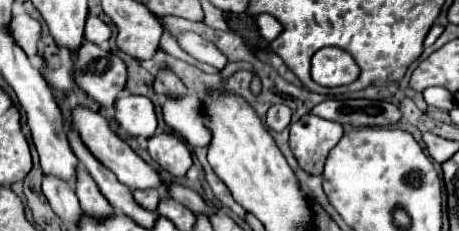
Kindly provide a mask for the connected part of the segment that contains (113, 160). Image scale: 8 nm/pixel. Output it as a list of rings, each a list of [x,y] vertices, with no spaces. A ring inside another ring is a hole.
[[[74,107],[74,111],[72,111],[72,121],[74,121],[74,129],[78,129],[80,139],[86,143],[86,147],[92,151],[92,155],[94,155],[104,167],[108,167],[126,187],[130,187],[132,191],[134,191],[134,189],[148,189],[148,187],[152,187],[152,189],[158,189],[158,191],[162,193],[162,195],[160,195],[162,199],[168,197],[168,195],[166,195],[166,183],[162,181],[160,173],[158,173],[156,169],[152,169],[142,157],[138,157],[138,155],[130,149],[130,145],[128,145],[124,139],[120,139],[120,137],[116,135],[116,131],[110,129],[108,121],[106,121],[102,115],[92,113],[92,111],[86,109],[86,107]]]

